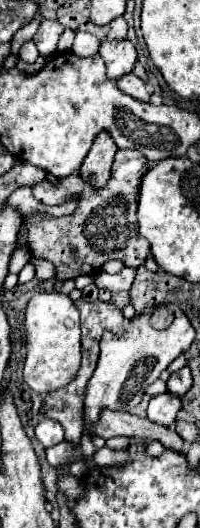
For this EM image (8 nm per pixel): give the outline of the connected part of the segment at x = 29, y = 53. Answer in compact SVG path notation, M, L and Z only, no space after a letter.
M27 41L21 49L19 49L19 59L25 61L25 63L35 63L35 59L39 57L39 51L35 47L33 41Z

